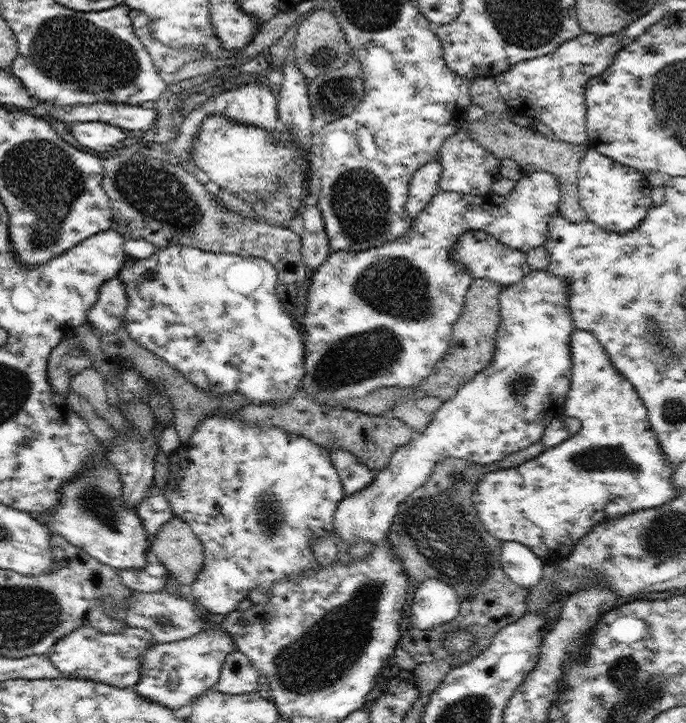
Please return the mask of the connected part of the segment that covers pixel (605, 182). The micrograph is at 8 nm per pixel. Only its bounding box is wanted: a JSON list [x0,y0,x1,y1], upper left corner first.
[577,149,653,235]

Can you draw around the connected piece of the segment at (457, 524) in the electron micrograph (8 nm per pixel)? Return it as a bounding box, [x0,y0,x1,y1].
[387,440,545,664]

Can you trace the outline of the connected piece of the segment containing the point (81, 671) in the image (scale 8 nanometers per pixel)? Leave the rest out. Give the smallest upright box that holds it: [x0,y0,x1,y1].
[47,624,156,689]

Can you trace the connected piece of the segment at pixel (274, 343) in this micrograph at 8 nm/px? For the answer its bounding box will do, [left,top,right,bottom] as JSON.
[118,245,305,405]

